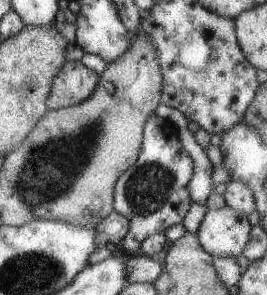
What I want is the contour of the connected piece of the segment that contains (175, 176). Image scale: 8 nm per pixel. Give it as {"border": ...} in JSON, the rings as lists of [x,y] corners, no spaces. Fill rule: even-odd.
{"border":[[[152,114],[144,126],[144,140],[136,162],[114,185],[113,210],[129,222],[128,232],[119,242],[127,254],[139,254],[142,241],[148,236],[165,233],[170,226],[183,222],[192,204],[188,192],[192,174],[194,162],[182,146],[176,125],[169,118]]]}

